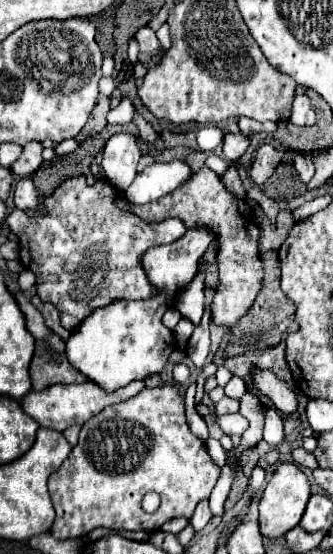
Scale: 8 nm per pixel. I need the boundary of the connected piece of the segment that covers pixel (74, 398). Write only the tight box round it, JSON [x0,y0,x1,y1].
[21,382,145,430]

